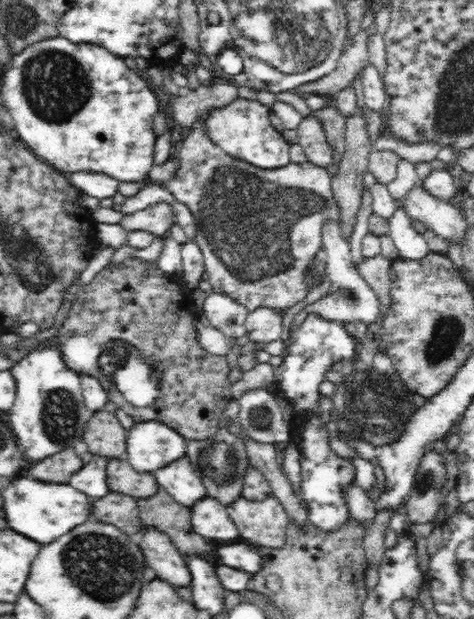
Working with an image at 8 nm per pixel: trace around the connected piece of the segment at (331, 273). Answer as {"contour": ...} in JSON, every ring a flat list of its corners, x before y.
{"contour":[[328,220,322,231,322,249,326,277,331,281,327,293,319,300,309,304,309,313,316,313,327,321,343,323,375,323,379,319,379,298,373,288,359,274,351,258,351,246,342,235,342,227]]}

